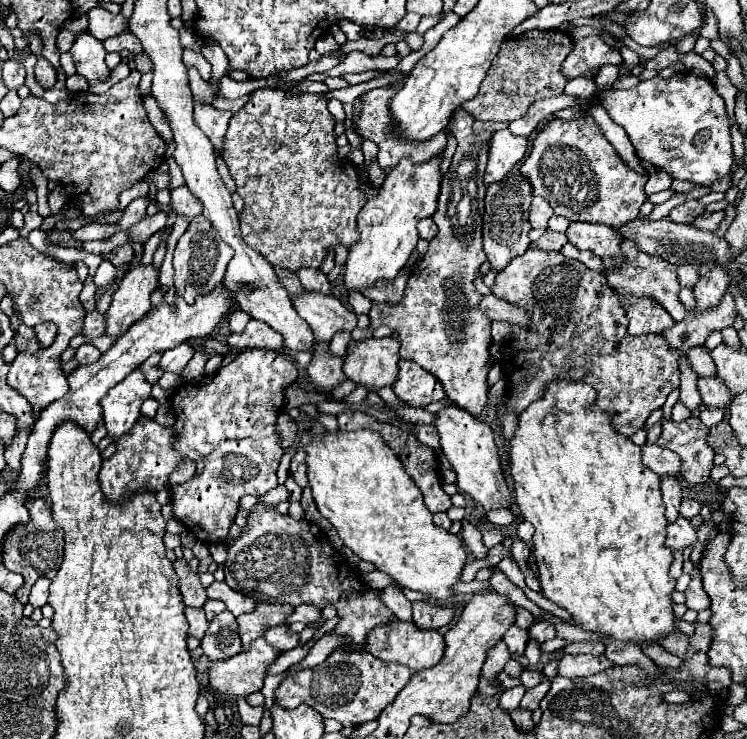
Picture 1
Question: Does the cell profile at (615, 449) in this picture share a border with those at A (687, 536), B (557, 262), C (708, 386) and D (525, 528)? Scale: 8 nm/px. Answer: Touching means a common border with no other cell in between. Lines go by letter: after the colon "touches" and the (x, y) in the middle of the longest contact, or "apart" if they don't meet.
A: touches (665, 539)
B: touches (595, 401)
C: apart
D: touches (533, 527)

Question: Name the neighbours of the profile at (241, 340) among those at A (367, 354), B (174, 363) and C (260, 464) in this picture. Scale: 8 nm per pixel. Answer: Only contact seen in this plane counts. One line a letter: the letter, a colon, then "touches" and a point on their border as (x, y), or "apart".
A: apart
B: apart
C: touches (261, 348)

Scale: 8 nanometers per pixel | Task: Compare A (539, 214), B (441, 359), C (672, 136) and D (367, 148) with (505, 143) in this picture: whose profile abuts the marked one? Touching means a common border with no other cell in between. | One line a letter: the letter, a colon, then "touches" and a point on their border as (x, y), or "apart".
A: apart
B: touches (486, 161)
C: apart
D: apart

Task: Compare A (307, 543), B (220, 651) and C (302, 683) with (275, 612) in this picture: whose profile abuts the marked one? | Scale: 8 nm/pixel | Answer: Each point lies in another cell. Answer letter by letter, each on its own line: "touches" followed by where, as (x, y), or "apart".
A: touches (278, 602)
B: touches (238, 633)
C: apart

